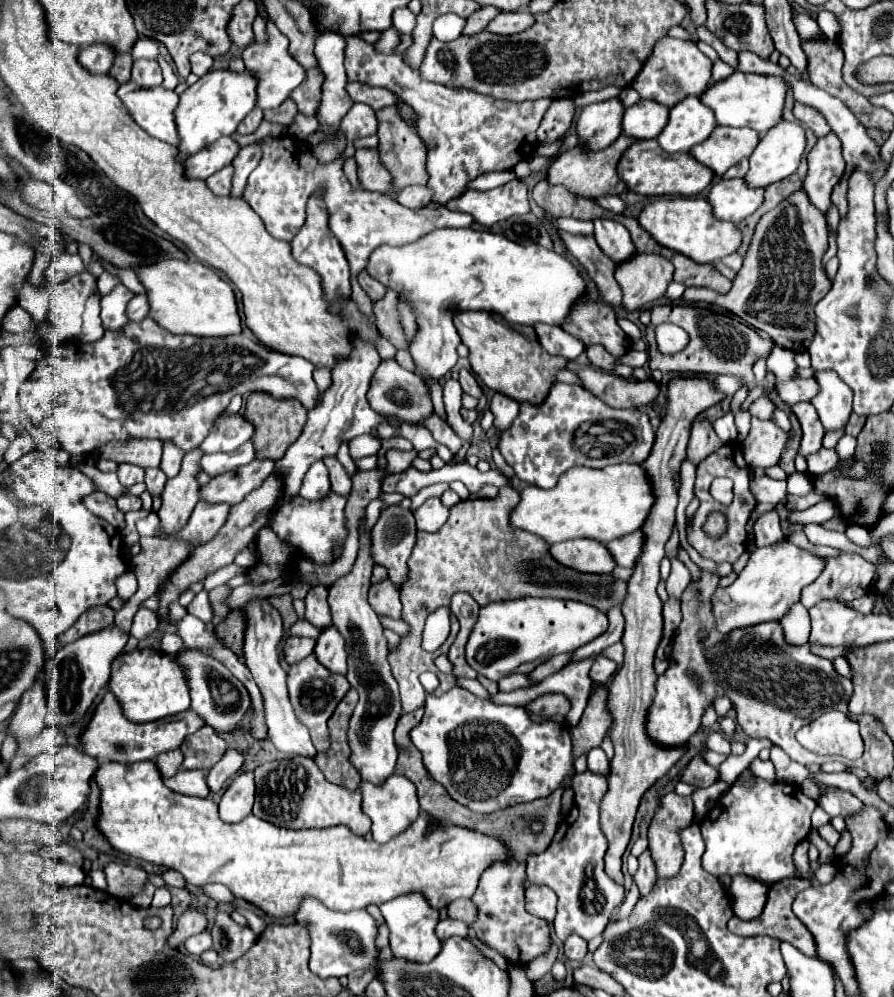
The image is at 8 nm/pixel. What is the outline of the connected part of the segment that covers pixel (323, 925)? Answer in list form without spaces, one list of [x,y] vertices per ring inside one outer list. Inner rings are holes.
[[[306,899],[300,905],[300,911],[296,913],[298,921],[308,921],[310,925],[310,937],[312,937],[312,955],[310,955],[310,971],[322,979],[326,977],[342,977],[348,975],[350,969],[364,969],[372,965],[372,959],[376,957],[376,925],[374,919],[364,909],[354,911],[332,911],[316,899]]]

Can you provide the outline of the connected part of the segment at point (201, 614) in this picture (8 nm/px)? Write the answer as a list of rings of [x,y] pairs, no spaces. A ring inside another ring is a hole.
[[[202,591],[202,593],[198,593],[198,595],[194,597],[194,601],[188,605],[188,613],[194,615],[194,617],[198,617],[198,619],[204,621],[204,623],[212,621],[212,617],[214,617],[214,607],[212,607],[206,591]]]

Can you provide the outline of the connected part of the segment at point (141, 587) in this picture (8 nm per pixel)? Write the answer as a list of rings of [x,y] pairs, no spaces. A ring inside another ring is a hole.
[[[142,537],[140,539],[140,545],[142,545],[142,553],[136,555],[132,559],[132,571],[136,573],[136,579],[138,579],[138,591],[132,595],[132,601],[128,601],[120,611],[116,611],[116,625],[122,629],[122,631],[130,631],[130,625],[132,625],[132,617],[134,613],[138,611],[140,603],[146,601],[148,597],[156,595],[158,587],[166,581],[168,577],[168,569],[174,569],[178,567],[178,563],[182,563],[184,555],[190,555],[192,551],[192,545],[184,541],[164,541],[164,539],[158,539],[158,537]]]

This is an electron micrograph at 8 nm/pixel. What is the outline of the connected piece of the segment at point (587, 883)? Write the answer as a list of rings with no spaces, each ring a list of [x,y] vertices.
[[[584,771],[584,773],[576,773],[572,779],[572,789],[576,793],[574,797],[574,805],[570,809],[570,813],[562,819],[554,841],[550,843],[550,847],[542,853],[532,853],[528,855],[528,881],[526,885],[532,883],[544,883],[548,887],[552,887],[558,895],[558,913],[554,919],[554,927],[556,927],[556,937],[560,941],[564,941],[570,935],[580,935],[582,939],[590,941],[592,937],[600,935],[606,927],[606,923],[610,921],[612,913],[616,907],[620,907],[620,903],[624,901],[624,887],[618,885],[614,879],[608,877],[606,869],[604,869],[604,855],[608,851],[608,839],[602,833],[600,827],[600,815],[598,815],[598,807],[600,801],[604,799],[606,791],[608,791],[608,781],[596,773]]]

